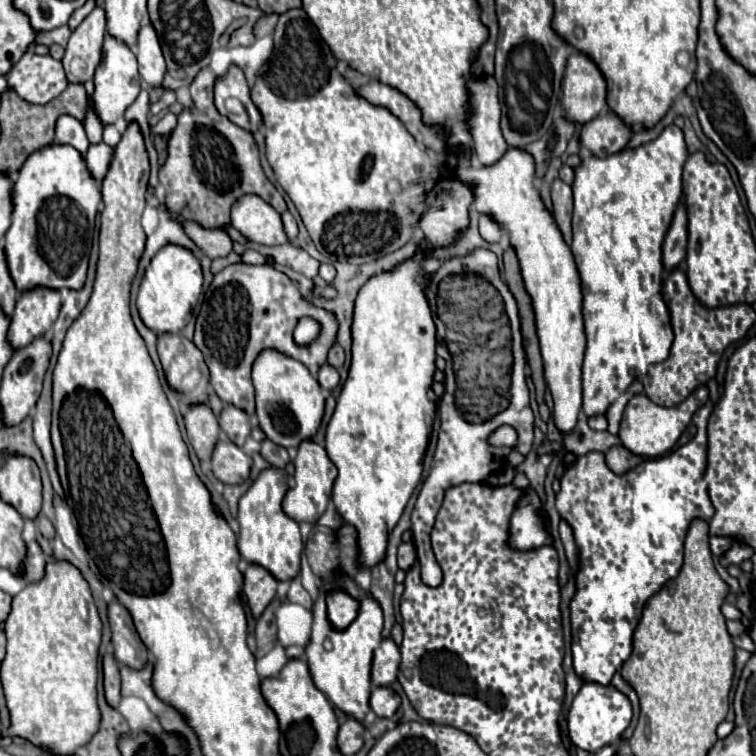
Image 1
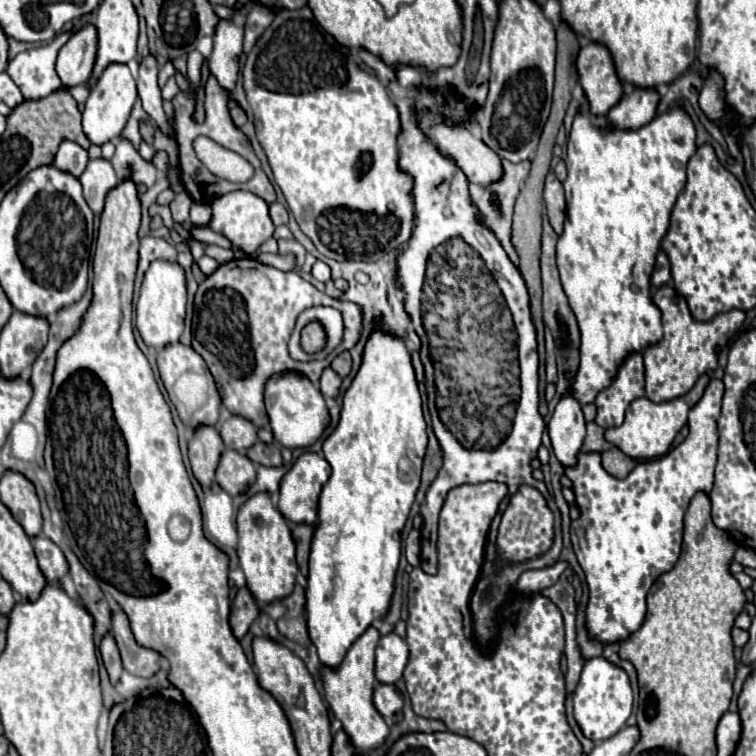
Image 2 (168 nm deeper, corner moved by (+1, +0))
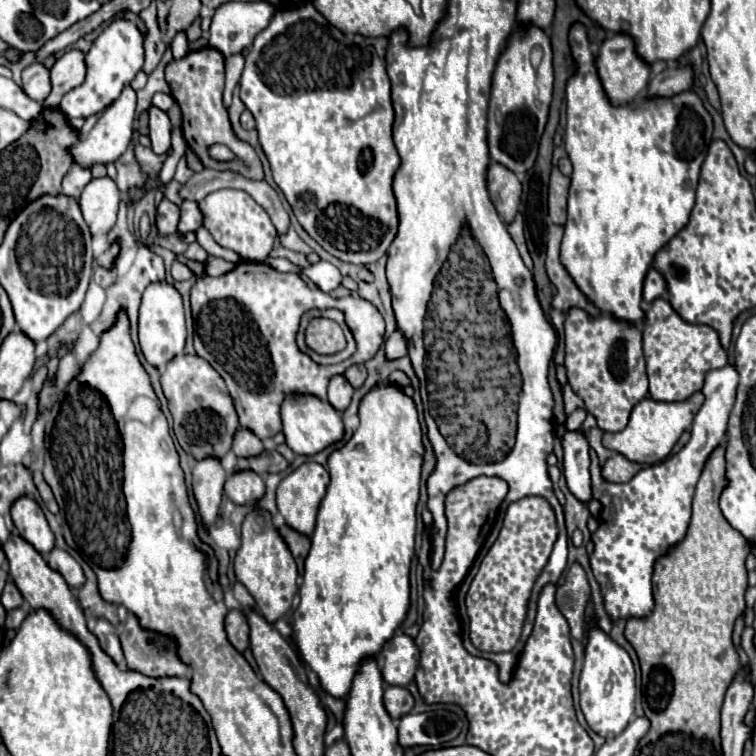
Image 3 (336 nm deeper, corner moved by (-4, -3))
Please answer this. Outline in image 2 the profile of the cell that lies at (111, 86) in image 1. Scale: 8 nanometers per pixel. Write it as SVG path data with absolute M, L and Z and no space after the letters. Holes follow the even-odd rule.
M125 63L107 65L99 75L99 79L95 81L95 85L91 87L89 99L83 109L83 131L89 137L89 141L95 145L103 145L105 141L117 139L127 123L135 99L137 99L137 85L129 67Z

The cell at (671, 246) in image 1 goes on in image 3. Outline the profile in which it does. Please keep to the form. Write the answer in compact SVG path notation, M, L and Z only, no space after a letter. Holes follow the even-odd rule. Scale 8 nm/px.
M650 268L648 274L646 274L646 280L644 280L642 300L644 300L644 302L654 302L656 298L664 296L664 292L666 292L666 282L664 282L662 274L656 272L654 268Z

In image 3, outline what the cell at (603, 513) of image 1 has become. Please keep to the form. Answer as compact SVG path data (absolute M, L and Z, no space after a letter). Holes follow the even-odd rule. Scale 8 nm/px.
M732 364L710 370L706 374L706 384L702 388L706 400L700 412L694 416L692 436L688 444L678 454L666 458L664 462L642 468L628 484L606 482L600 476L596 452L594 450L590 452L592 492L594 498L602 504L600 528L592 534L594 554L590 556L590 564L602 588L606 612L610 614L612 620L630 616L642 618L652 612L654 560L666 554L672 544L680 542L688 530L694 488L710 452L726 438L726 426L730 410L736 400L738 378L740 378L738 370Z

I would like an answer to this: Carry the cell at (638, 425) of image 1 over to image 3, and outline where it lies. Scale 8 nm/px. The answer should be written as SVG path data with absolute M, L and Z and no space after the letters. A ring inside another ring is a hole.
M644 398L632 408L630 422L622 432L604 434L604 446L614 452L620 452L632 462L656 464L662 462L672 452L682 432L692 426L692 418L694 414L688 402L656 402L652 398Z

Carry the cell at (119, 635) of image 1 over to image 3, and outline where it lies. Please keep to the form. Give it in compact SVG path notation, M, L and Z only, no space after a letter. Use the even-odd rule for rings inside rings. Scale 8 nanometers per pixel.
M128 614L128 620L122 624L120 642L122 642L122 650L124 650L124 658L126 658L128 668L142 672L144 676L152 676L152 678L186 676L186 672L188 672L188 666L178 656L178 642L172 636L142 628L134 614Z

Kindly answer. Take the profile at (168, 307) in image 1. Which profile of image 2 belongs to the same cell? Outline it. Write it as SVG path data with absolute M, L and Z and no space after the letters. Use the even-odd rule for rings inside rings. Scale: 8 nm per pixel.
M155 259L155 263L151 263L151 267L145 273L141 295L135 307L135 325L149 347L159 349L179 341L185 321L185 303L187 303L185 269L177 261Z

